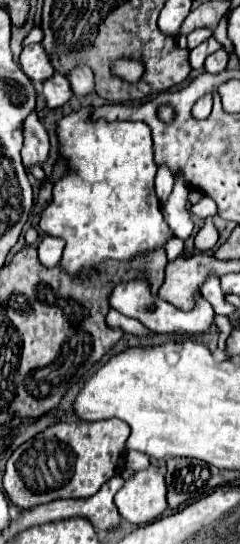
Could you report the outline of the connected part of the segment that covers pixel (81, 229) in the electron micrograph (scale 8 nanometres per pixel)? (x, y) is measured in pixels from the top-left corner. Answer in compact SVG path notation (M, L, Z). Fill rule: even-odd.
M82 107L76 113L64 115L58 121L58 161L66 163L70 171L62 175L54 183L54 199L44 209L40 219L40 229L48 235L62 237L66 241L62 267L74 273L82 273L86 267L98 267L106 259L132 259L138 253L146 253L154 247L164 247L166 239L172 237L162 211L160 201L154 191L156 177L156 161L152 151L152 135L146 123L130 123L130 121L102 121L92 119L90 113L94 107Z

